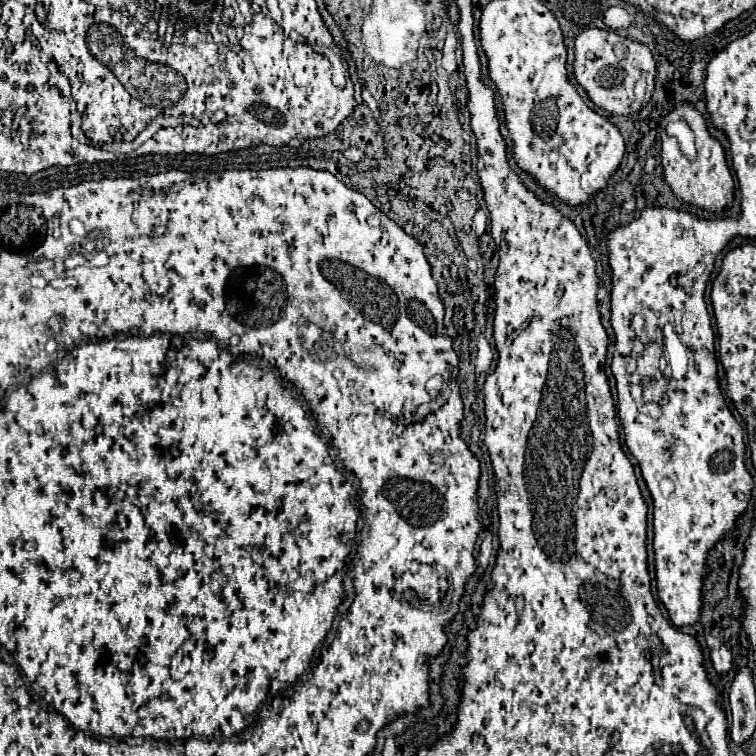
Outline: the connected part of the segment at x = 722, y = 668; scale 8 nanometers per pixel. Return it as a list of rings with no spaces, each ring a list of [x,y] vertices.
[[[718,648],[718,650],[710,650],[710,660],[714,670],[720,676],[726,676],[732,668],[734,668],[734,660],[732,660],[732,652],[728,648]]]

